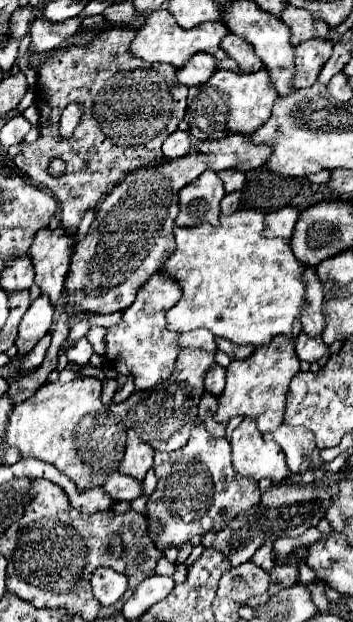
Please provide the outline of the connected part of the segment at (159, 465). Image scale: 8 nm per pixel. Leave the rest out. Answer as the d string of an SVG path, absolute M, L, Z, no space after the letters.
M197 420L193 424L193 434L189 438L189 442L175 452L155 452L155 460L153 460L153 470L157 476L157 490L149 496L147 500L147 518L149 520L157 520L163 524L163 530L155 536L155 546L159 550L165 550L169 544L183 544L187 540L191 540L195 534L207 534L207 532L217 532L223 530L225 526L229 526L229 522L239 514L245 512L253 506L257 506L261 492L259 492L259 484L253 478L241 478L233 466L231 466L231 446L227 438L213 438L205 426Z

